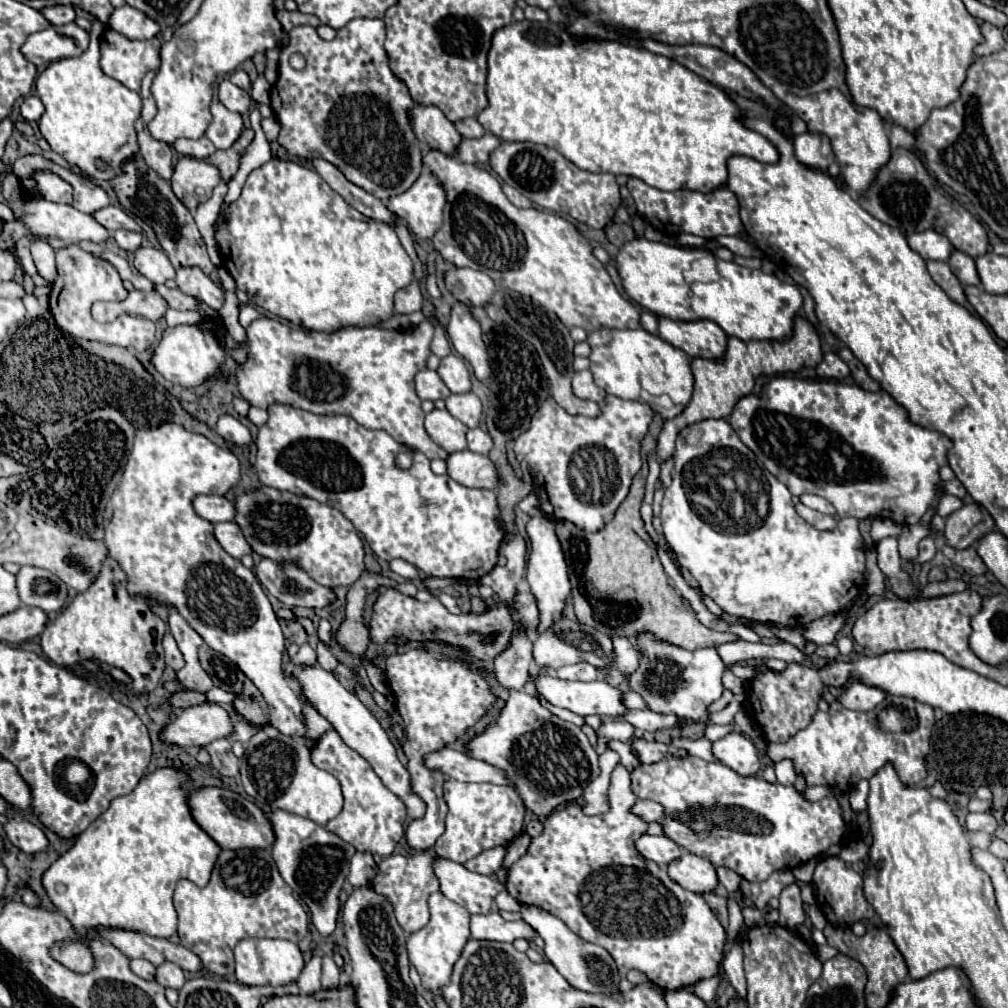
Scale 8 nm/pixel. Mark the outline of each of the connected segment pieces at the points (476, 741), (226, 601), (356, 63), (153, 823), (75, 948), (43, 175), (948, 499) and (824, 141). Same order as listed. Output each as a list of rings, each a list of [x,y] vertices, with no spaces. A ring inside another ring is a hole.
[[[514,690],[498,718],[482,734],[466,742],[466,754],[500,768],[524,806],[538,820],[544,820],[558,806],[580,800],[588,782],[600,774],[598,754],[578,726],[550,714],[534,696]]]
[[[164,424],[164,426],[154,428],[154,430],[138,430],[138,432],[136,432],[136,440],[134,440],[134,448],[132,448],[132,452],[128,454],[128,464],[126,464],[126,470],[124,470],[124,476],[122,476],[122,484],[120,484],[120,488],[112,494],[112,500],[110,500],[110,504],[112,504],[112,520],[110,520],[108,528],[106,528],[104,540],[106,540],[106,546],[108,546],[108,554],[110,554],[112,558],[116,558],[116,560],[120,562],[120,566],[124,568],[124,572],[128,574],[128,592],[130,592],[132,596],[134,596],[134,594],[144,594],[146,598],[156,596],[156,598],[162,600],[164,604],[174,604],[174,606],[178,608],[178,612],[190,622],[190,626],[204,638],[204,642],[206,642],[210,648],[214,648],[216,652],[228,656],[228,658],[230,658],[230,660],[232,660],[232,662],[234,662],[250,680],[252,680],[252,684],[260,690],[260,694],[264,696],[264,700],[266,700],[266,704],[268,704],[272,726],[276,726],[282,734],[288,734],[288,736],[296,738],[296,734],[304,734],[304,712],[302,712],[302,702],[300,702],[298,694],[294,692],[294,688],[290,686],[290,680],[286,678],[286,674],[284,674],[284,670],[282,670],[282,656],[284,656],[284,650],[286,650],[286,640],[284,640],[284,636],[282,636],[280,622],[278,622],[278,618],[276,618],[276,614],[274,614],[274,610],[272,610],[272,604],[270,604],[268,596],[264,594],[262,586],[258,584],[258,578],[254,576],[254,572],[248,570],[246,566],[242,566],[240,560],[228,556],[228,554],[218,546],[218,542],[216,542],[214,536],[212,536],[212,524],[206,522],[206,520],[202,520],[200,516],[196,516],[196,512],[194,512],[194,508],[192,508],[192,498],[194,498],[196,494],[218,494],[218,496],[222,496],[222,494],[226,494],[226,492],[238,482],[238,478],[240,478],[240,462],[238,462],[238,458],[236,458],[228,448],[216,446],[214,442],[210,442],[210,440],[208,440],[206,436],[202,436],[202,434],[186,432],[184,428],[180,428],[180,426],[176,426],[176,424]]]
[[[354,18],[348,26],[340,28],[332,42],[322,40],[312,26],[296,26],[288,32],[290,46],[280,52],[278,82],[272,86],[272,110],[282,124],[278,142],[292,154],[302,158],[324,158],[332,162],[352,184],[364,188],[380,200],[406,192],[422,174],[422,150],[412,132],[406,110],[412,108],[408,88],[392,72],[388,54],[384,50],[386,26],[380,18]],[[292,54],[302,54],[306,60],[304,70],[290,66]]]
[[[164,766],[146,774],[130,796],[118,796],[112,800],[110,808],[100,814],[96,822],[92,822],[86,832],[76,836],[74,846],[60,856],[50,870],[44,874],[42,884],[56,904],[56,908],[78,928],[94,928],[94,926],[112,926],[112,928],[128,928],[142,930],[150,936],[170,938],[176,932],[178,914],[174,910],[172,894],[174,886],[180,878],[192,880],[200,888],[208,884],[212,874],[212,866],[220,854],[220,846],[208,836],[192,818],[188,804],[188,790],[184,790],[184,782],[190,782],[190,774],[184,768]]]
[[[56,944],[52,948],[52,956],[76,972],[90,972],[94,964],[92,954],[84,944]]]
[[[36,170],[32,174],[32,180],[38,186],[38,196],[56,202],[56,204],[70,204],[72,202],[72,186],[64,182],[58,174],[52,174],[48,170]]]
[[[944,496],[944,498],[940,500],[940,506],[938,506],[938,516],[946,518],[946,516],[952,514],[954,510],[958,510],[960,506],[962,506],[962,500],[960,500],[960,498],[956,498],[956,496]]]
[[[804,132],[792,138],[794,142],[794,152],[796,158],[816,170],[828,170],[828,166],[834,162],[834,152],[830,138],[826,134],[816,134],[816,132]]]

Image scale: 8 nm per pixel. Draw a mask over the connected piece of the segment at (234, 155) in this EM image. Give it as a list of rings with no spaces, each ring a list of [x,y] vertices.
[[[244,130],[242,136],[228,150],[216,150],[212,156],[206,158],[206,162],[220,170],[224,182],[230,182],[238,172],[240,158],[246,154],[246,148],[250,146],[252,140],[254,140],[254,130]]]

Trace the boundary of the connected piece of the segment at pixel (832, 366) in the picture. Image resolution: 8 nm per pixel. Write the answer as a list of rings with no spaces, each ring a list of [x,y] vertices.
[[[826,352],[822,362],[816,366],[816,374],[820,378],[832,378],[832,380],[844,380],[848,376],[848,366],[838,358],[834,352]]]

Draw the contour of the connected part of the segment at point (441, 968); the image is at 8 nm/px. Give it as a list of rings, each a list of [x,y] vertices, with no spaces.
[[[434,892],[428,898],[430,906],[430,922],[420,928],[418,932],[412,932],[408,936],[408,954],[410,962],[418,970],[422,978],[422,986],[430,992],[440,992],[444,986],[448,986],[452,976],[452,966],[456,964],[456,958],[460,958],[460,950],[470,938],[470,914],[460,904],[448,900],[442,892]]]

